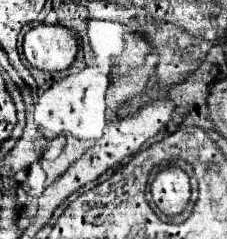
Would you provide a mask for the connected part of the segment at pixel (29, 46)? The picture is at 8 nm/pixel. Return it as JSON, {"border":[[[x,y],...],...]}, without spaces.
{"border":[[[39,24],[23,38],[23,54],[33,68],[45,72],[61,72],[71,66],[77,56],[77,38],[73,30],[55,24]]]}

